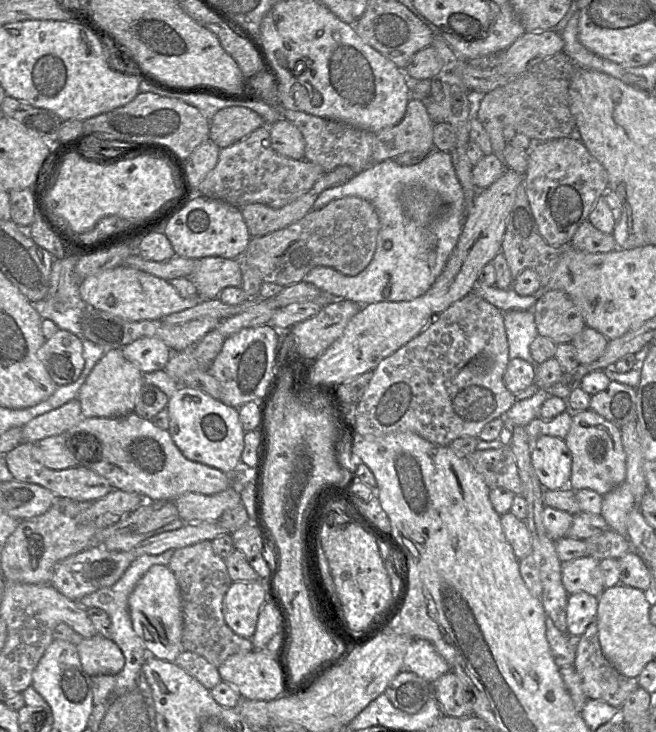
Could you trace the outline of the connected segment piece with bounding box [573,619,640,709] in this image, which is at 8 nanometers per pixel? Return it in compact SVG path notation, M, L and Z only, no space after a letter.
M596 619L587 626L579 638L573 667L580 676L582 691L588 699L602 700L619 709L626 698L640 687L637 678L619 673L604 656L599 642Z

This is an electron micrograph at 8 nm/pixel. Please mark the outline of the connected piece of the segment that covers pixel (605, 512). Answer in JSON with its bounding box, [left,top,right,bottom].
[601,483,638,537]

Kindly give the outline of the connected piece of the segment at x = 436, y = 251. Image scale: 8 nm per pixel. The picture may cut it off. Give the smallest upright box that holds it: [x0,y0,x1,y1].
[303,149,465,306]

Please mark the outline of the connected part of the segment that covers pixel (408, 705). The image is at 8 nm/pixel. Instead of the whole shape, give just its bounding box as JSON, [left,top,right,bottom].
[384,671,429,713]

